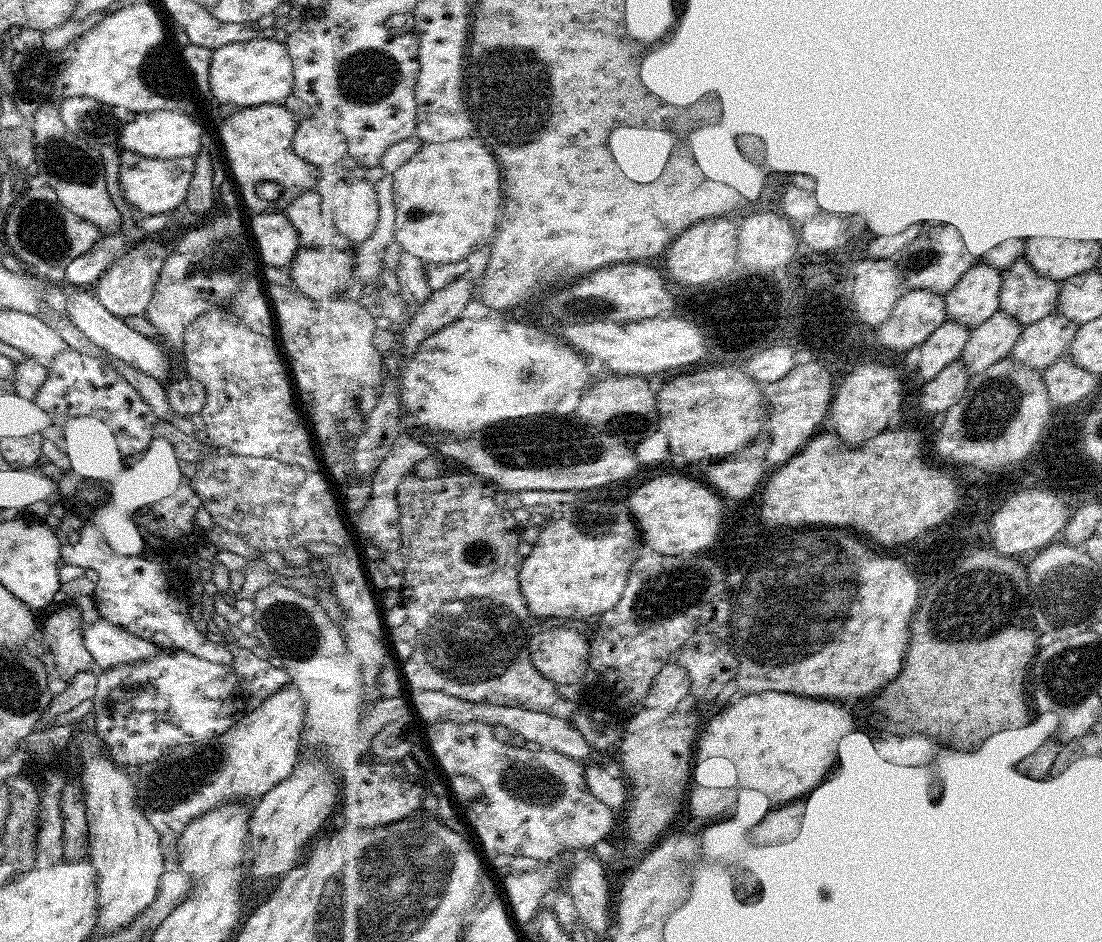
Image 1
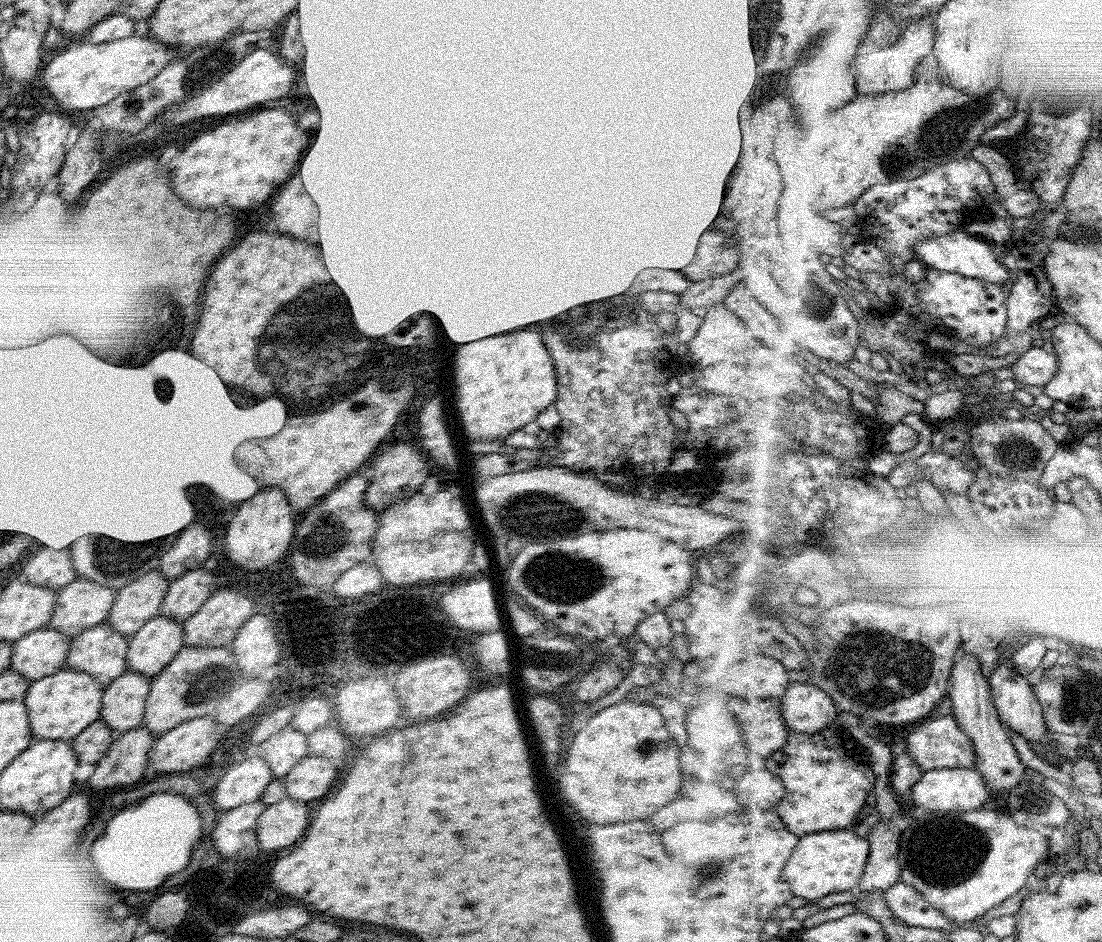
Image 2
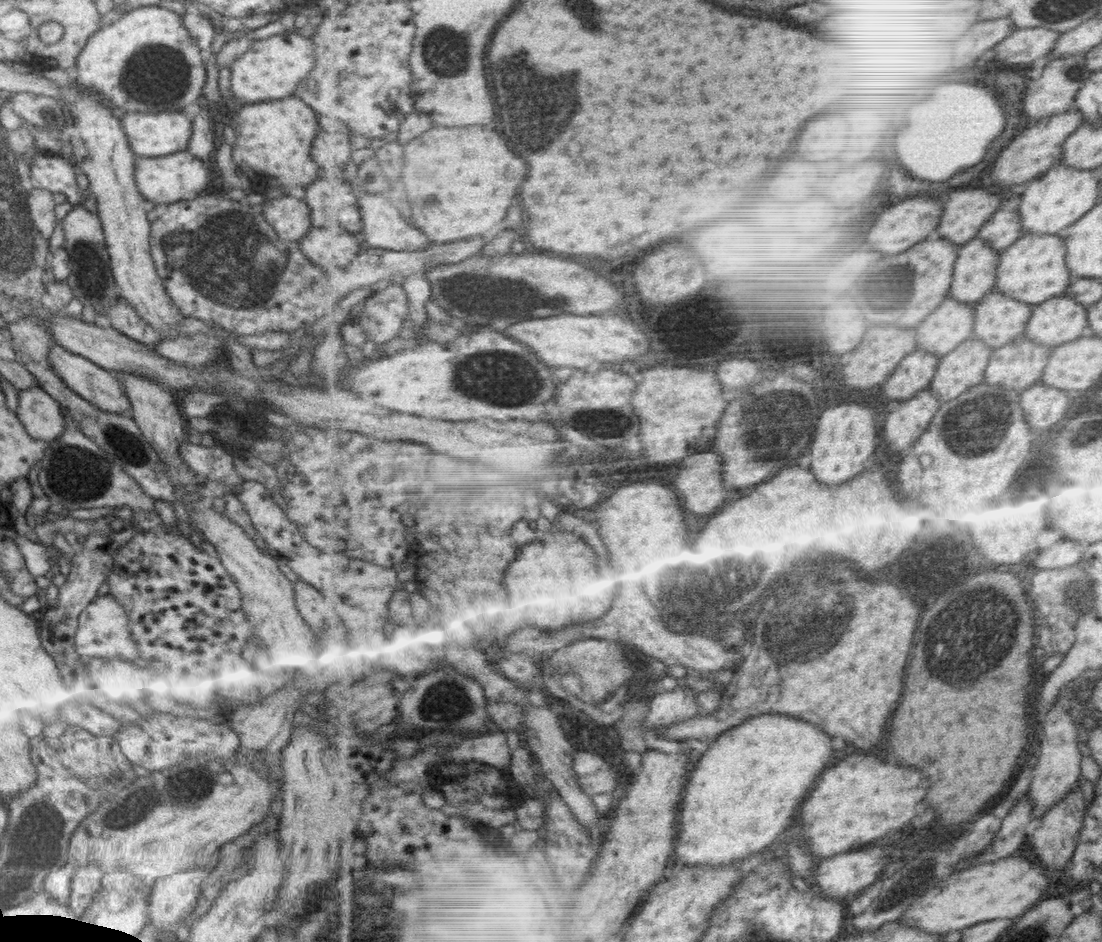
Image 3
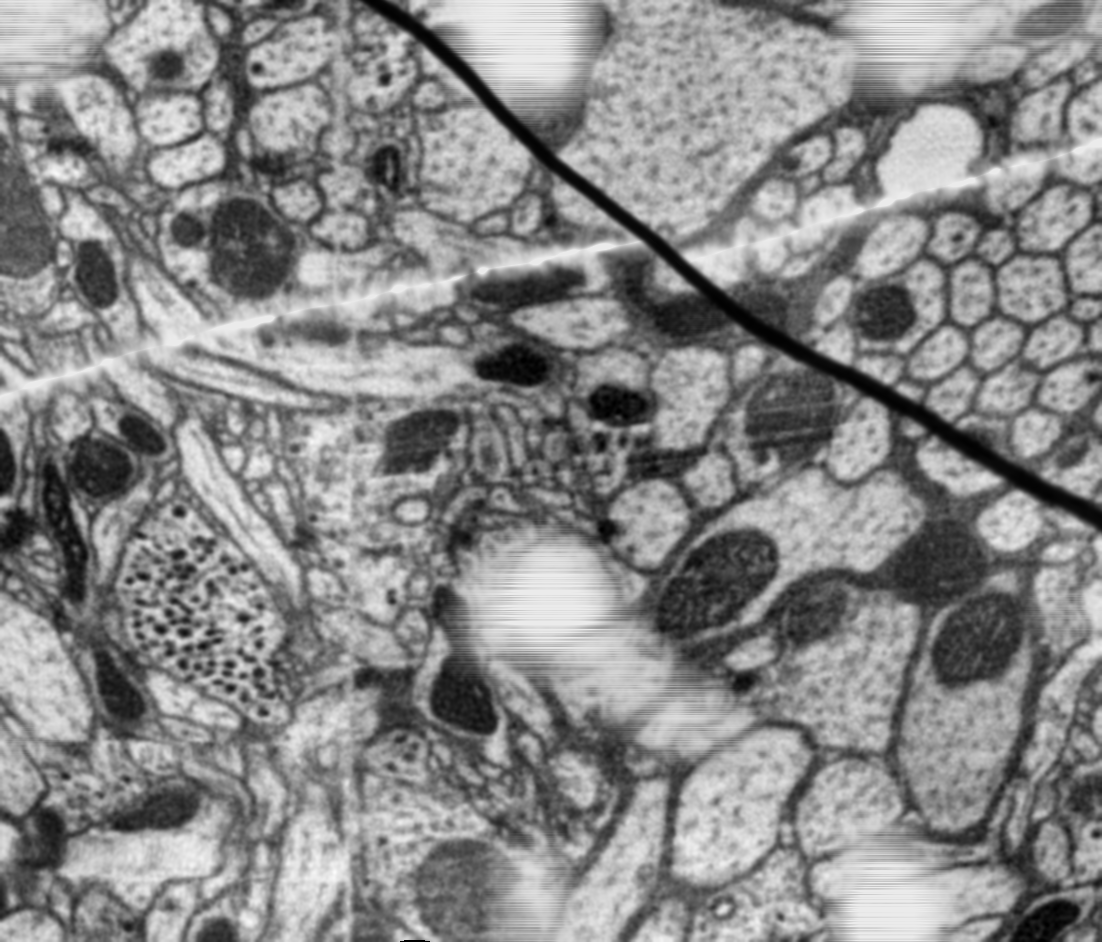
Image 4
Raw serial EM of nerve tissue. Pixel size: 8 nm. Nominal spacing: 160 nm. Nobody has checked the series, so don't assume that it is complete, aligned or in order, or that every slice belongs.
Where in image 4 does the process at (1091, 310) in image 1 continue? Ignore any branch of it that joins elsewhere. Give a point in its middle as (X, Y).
(1060, 340)

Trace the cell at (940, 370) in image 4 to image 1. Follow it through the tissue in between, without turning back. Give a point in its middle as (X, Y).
(979, 298)

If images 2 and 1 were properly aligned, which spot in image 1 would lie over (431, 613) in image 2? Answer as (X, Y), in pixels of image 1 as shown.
(686, 337)

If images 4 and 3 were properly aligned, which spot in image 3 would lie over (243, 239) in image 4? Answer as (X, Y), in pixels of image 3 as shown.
(238, 246)

